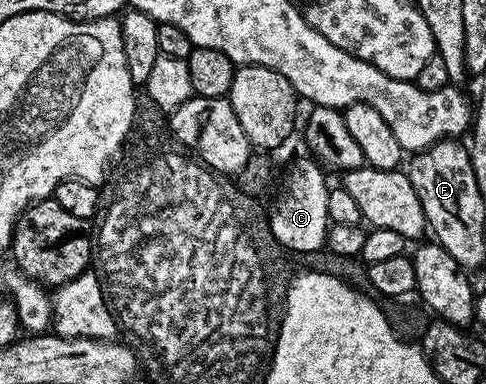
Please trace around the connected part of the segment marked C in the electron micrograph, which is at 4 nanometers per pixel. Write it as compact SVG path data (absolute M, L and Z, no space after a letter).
M307 161L296 162L289 168L288 179L284 182L284 191L277 196L276 207L270 210L272 231L277 242L285 251L293 250L296 254L323 251L328 240L330 225L326 208L330 186L329 183L324 183L325 171L315 161Z

